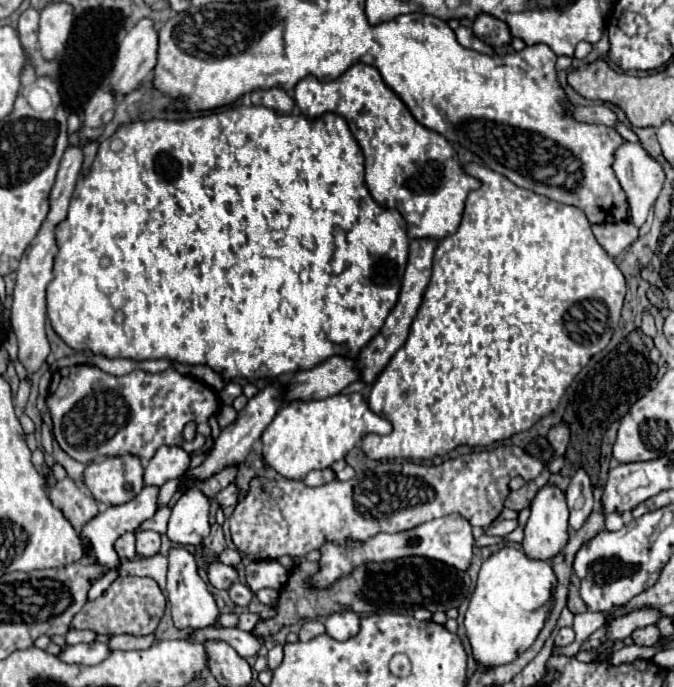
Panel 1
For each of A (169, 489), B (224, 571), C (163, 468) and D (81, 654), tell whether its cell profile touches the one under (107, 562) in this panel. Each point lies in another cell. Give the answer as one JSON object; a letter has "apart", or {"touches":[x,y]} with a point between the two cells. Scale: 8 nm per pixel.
{"A":{"touches":[157,497]},"B":"apart","C":{"touches":[151,485]},"D":"apart"}

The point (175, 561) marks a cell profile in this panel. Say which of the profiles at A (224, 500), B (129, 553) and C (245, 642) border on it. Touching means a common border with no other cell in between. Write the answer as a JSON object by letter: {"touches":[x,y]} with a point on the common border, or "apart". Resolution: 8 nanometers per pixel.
{"A":"apart","B":"apart","C":{"touches":[205,627]}}

